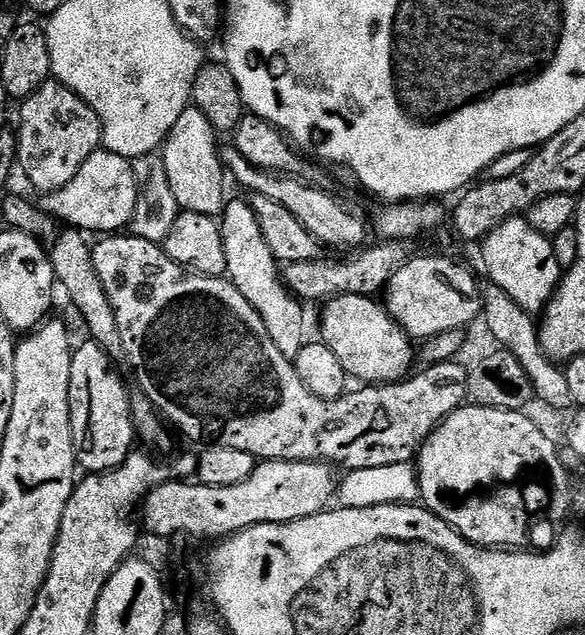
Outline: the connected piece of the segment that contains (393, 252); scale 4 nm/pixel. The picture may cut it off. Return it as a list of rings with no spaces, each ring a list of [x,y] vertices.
[[[384,241],[379,244],[373,249],[365,248],[363,252],[356,255],[361,255],[361,257],[356,257],[353,261],[327,261],[327,259],[299,261],[287,266],[282,276],[291,293],[304,303],[309,303],[308,301],[327,303],[342,295],[362,295],[375,298],[387,290],[390,279],[394,279],[397,271],[410,259],[409,246],[405,242]]]

